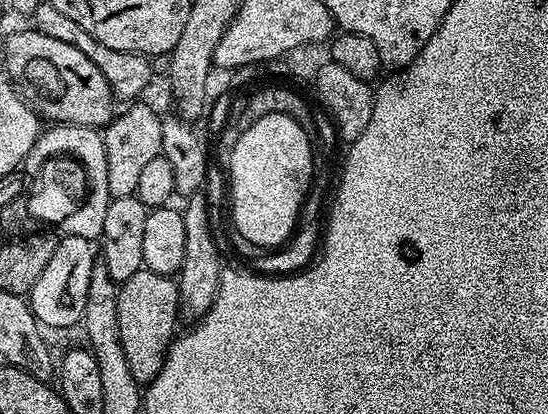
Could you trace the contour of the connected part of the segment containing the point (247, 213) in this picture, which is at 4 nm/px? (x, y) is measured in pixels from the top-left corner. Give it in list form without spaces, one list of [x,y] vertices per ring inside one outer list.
[[[266,114],[241,134],[230,154],[230,162],[226,165],[226,176],[230,181],[230,220],[232,218],[236,223],[241,238],[257,244],[260,250],[279,249],[288,243],[296,230],[300,208],[314,175],[308,135],[309,129],[298,126],[294,118],[286,118],[286,114]]]

